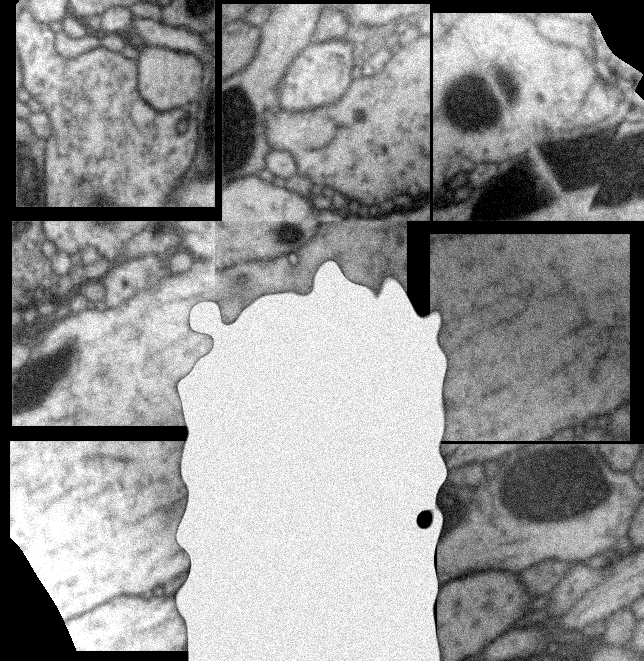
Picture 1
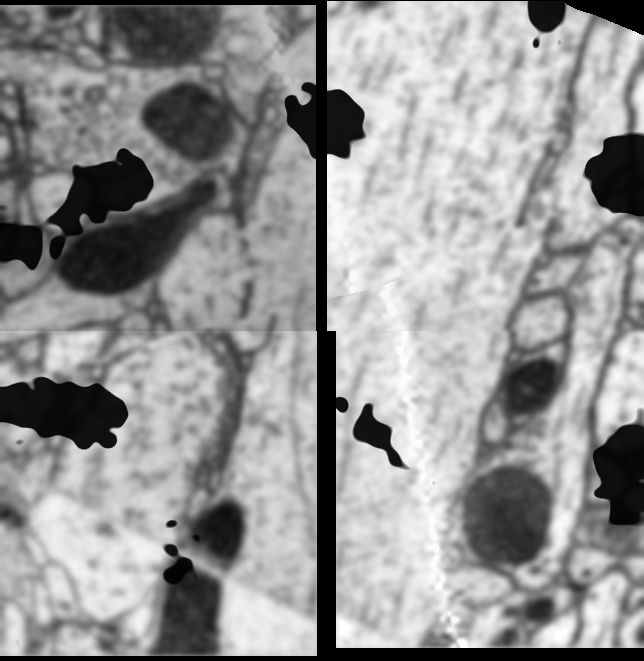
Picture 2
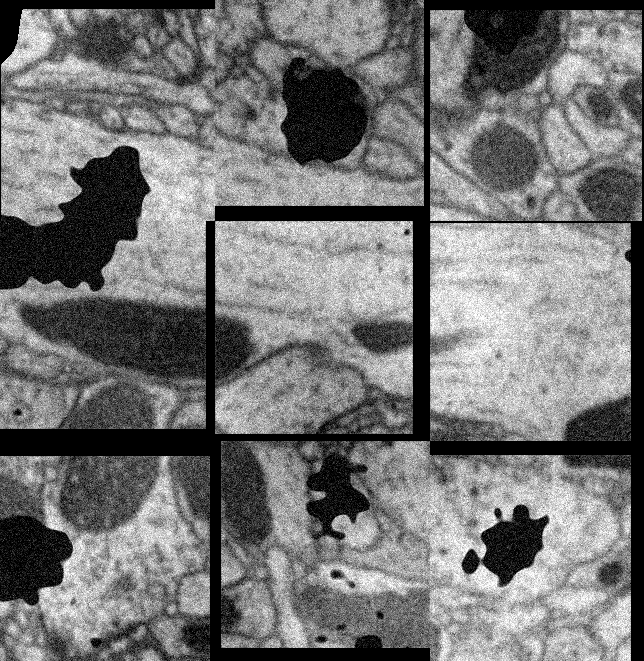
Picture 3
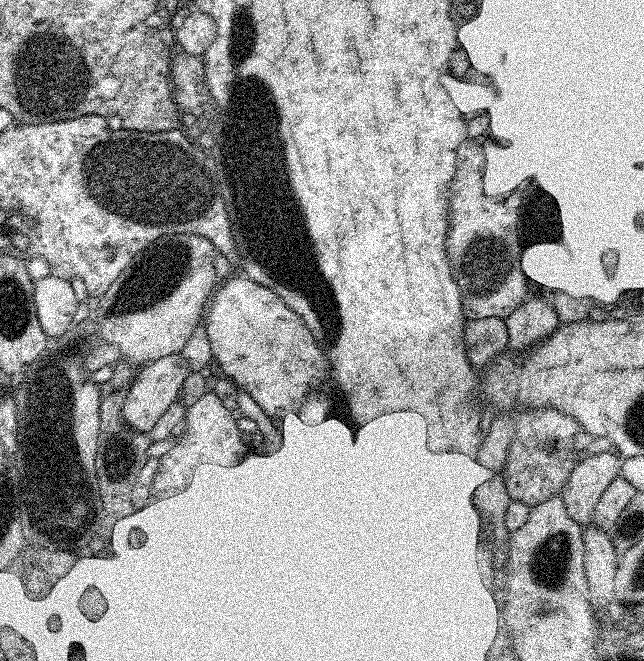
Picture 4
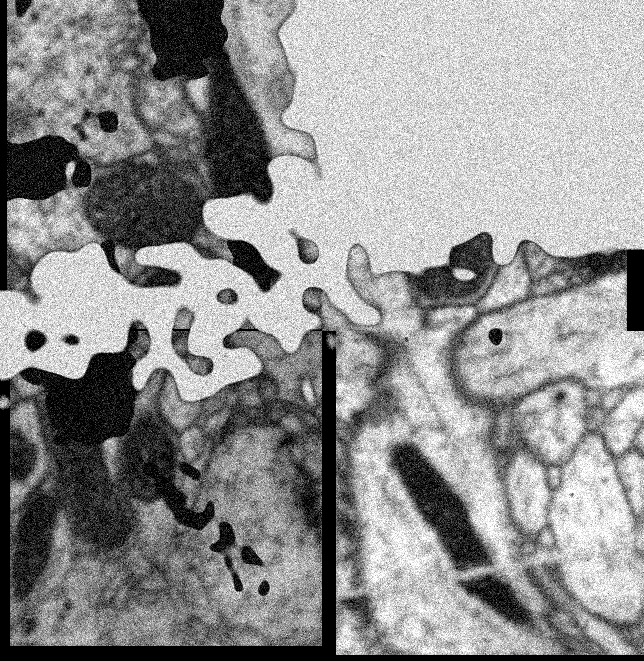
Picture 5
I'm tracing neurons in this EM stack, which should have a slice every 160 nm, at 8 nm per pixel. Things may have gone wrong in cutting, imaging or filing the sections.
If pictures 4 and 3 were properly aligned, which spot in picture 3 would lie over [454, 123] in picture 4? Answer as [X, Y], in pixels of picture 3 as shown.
[169, 147]

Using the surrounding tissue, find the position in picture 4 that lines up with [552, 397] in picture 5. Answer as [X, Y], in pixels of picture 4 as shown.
[524, 436]

